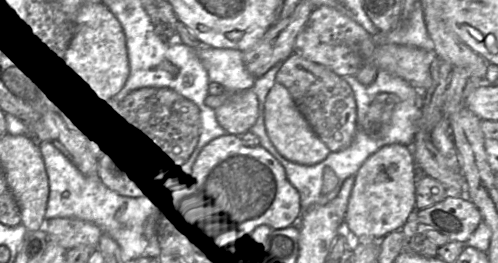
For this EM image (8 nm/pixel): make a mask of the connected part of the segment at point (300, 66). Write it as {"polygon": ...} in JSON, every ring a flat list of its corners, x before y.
{"polygon":[[293,53,281,63,275,78,287,89,311,129,331,152,351,145,357,132,356,101,351,87,342,76]]}

